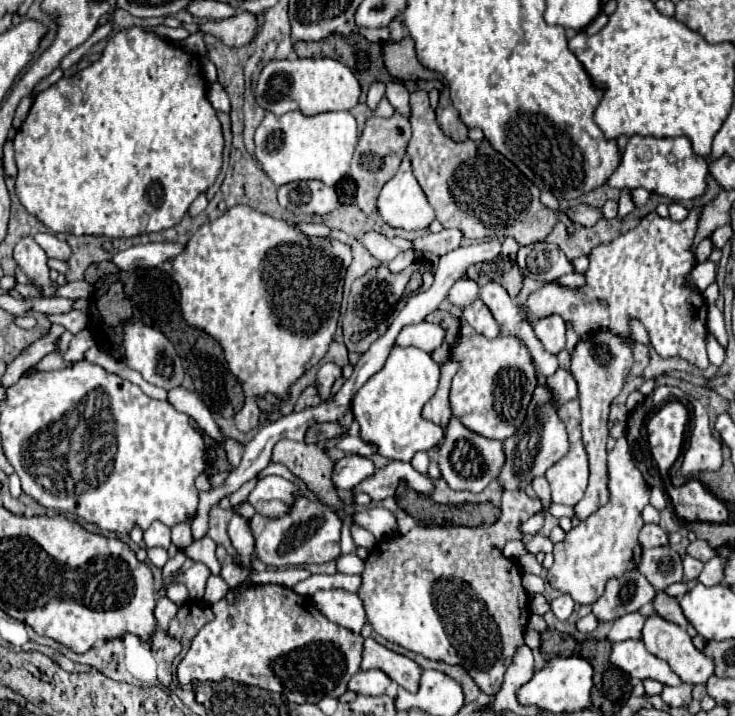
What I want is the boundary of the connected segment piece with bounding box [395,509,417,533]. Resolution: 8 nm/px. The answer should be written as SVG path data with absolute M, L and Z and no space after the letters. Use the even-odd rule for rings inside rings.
M399 509L395 515L397 515L397 521L399 521L399 531L401 533L407 533L409 529L417 527L417 521L411 515L407 515L403 509Z

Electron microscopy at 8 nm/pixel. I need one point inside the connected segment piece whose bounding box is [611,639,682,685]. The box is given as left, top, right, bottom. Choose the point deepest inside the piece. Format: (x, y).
(632, 657)

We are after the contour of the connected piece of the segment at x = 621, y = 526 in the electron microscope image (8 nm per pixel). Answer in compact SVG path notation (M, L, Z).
M617 439L607 461L609 469L609 491L611 501L585 519L579 527L573 527L565 541L555 543L555 563L548 570L547 581L561 593L571 595L579 605L593 604L597 595L601 597L605 583L611 577L621 577L625 571L635 569L641 561L641 545L637 535L643 527L641 511L649 503L649 487L637 469L627 439Z

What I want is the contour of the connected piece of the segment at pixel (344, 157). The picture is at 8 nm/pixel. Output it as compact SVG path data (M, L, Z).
M269 111L255 131L255 157L275 185L309 179L335 185L349 173L357 139L357 121L349 111L317 113L311 117L301 111L289 111L285 115Z

